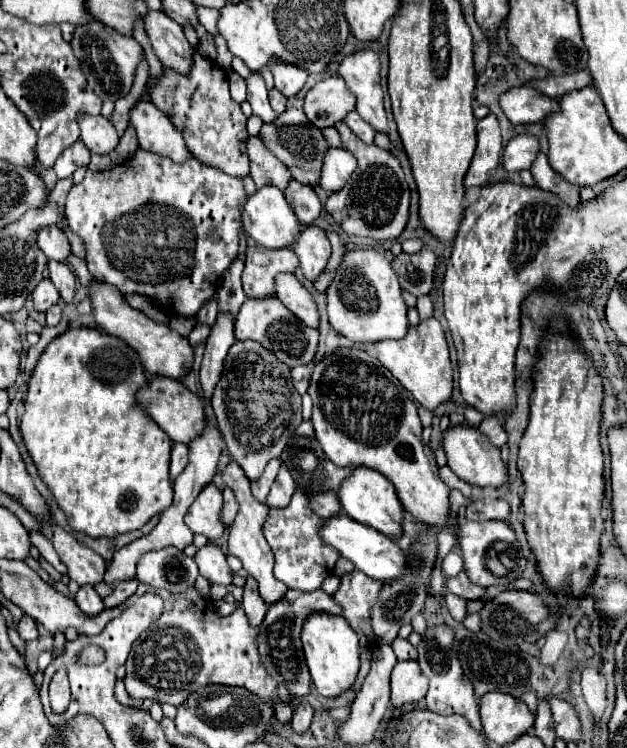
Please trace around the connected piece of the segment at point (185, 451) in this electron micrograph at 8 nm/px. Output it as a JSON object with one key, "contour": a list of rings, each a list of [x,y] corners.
{"contour":[[[173,444],[171,452],[171,480],[175,480],[189,462],[189,446],[187,444]]]}

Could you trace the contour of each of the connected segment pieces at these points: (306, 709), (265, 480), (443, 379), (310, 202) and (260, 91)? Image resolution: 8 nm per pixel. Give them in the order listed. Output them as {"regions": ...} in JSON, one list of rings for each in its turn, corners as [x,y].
{"regions":[[[[303,698],[303,700],[299,700],[299,704],[295,706],[295,710],[293,710],[293,720],[291,720],[291,728],[295,730],[295,732],[305,732],[307,728],[309,728],[309,724],[311,724],[311,718],[313,718],[313,706]]],[[[271,460],[271,462],[265,466],[263,474],[259,476],[259,480],[251,484],[253,496],[255,496],[259,502],[265,502],[265,498],[267,498],[267,494],[269,494],[269,490],[271,490],[271,484],[275,482],[275,476],[277,476],[277,472],[279,472],[279,466],[281,466],[279,460]]],[[[431,318],[421,322],[421,326],[409,328],[407,336],[401,340],[383,340],[375,344],[379,362],[413,394],[413,398],[427,410],[435,410],[447,402],[453,394],[453,370],[449,360],[449,346],[441,324]]],[[[295,180],[295,182],[289,184],[289,188],[285,192],[285,198],[287,198],[289,206],[293,208],[293,212],[297,214],[301,224],[309,226],[309,224],[313,224],[319,218],[323,206],[321,206],[321,200],[317,198],[313,188],[309,188],[305,184],[299,184]]],[[[253,72],[251,78],[247,78],[247,102],[251,104],[253,114],[259,116],[265,124],[275,122],[277,114],[271,110],[265,82],[263,82],[263,78],[257,72]]]]}

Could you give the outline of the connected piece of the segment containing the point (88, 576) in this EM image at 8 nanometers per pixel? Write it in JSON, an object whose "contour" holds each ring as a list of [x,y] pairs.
{"contour":[[[45,524],[41,528],[43,528],[43,536],[53,542],[59,558],[69,568],[71,580],[79,582],[81,586],[83,584],[93,586],[93,584],[103,580],[105,570],[107,570],[107,562],[97,552],[81,546],[71,534],[67,534],[57,524]]]}

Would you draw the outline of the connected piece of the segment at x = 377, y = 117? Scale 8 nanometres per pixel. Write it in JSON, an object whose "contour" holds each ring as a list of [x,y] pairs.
{"contour":[[[359,50],[341,62],[339,76],[357,96],[359,116],[363,116],[375,132],[387,134],[383,90],[379,84],[379,56],[373,50]]]}

